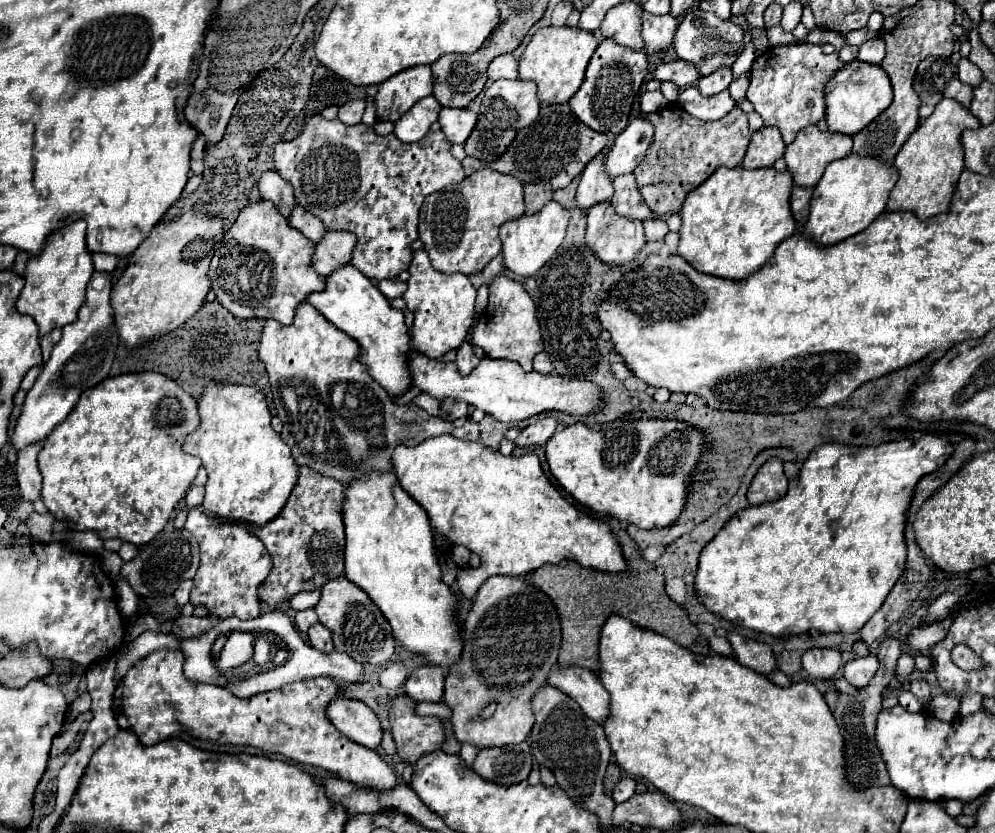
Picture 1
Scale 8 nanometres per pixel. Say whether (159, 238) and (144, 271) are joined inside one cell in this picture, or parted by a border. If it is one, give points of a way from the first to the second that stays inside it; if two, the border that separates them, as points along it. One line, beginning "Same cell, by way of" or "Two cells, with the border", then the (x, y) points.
Same cell, by way of (161, 253)

